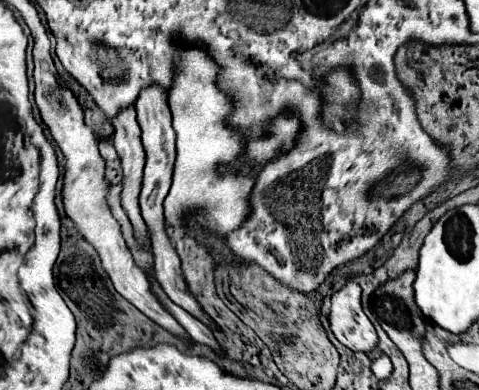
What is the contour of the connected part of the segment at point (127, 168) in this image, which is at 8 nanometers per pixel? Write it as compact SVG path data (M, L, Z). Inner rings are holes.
M128 108L124 112L120 112L114 120L112 120L112 126L114 126L114 136L112 136L112 144L122 160L122 174L124 174L124 190L122 190L122 208L126 210L130 222L134 224L134 232L136 232L136 238L138 242L144 246L144 240L148 238L150 230L140 214L140 204L138 204L138 196L140 196L140 186L142 186L142 180L144 180L144 162L146 162L146 154L144 154L144 148L142 148L142 140L140 140L140 126L136 122L136 110L134 108Z

